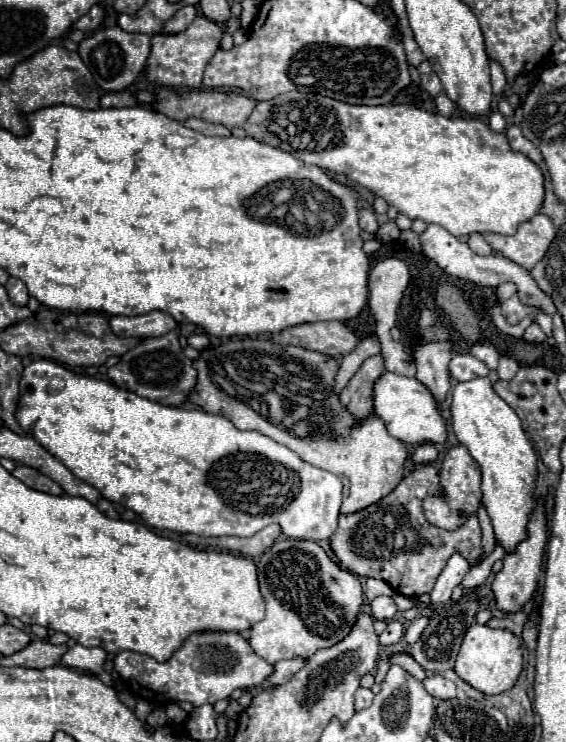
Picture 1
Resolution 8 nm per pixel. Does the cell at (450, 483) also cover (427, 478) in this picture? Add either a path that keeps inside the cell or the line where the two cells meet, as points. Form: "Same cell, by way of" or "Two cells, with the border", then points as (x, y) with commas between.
Two cells, with the border (438, 467), (441, 494), (427, 495), (427, 498), (423, 499), (423, 511), (427, 519)

